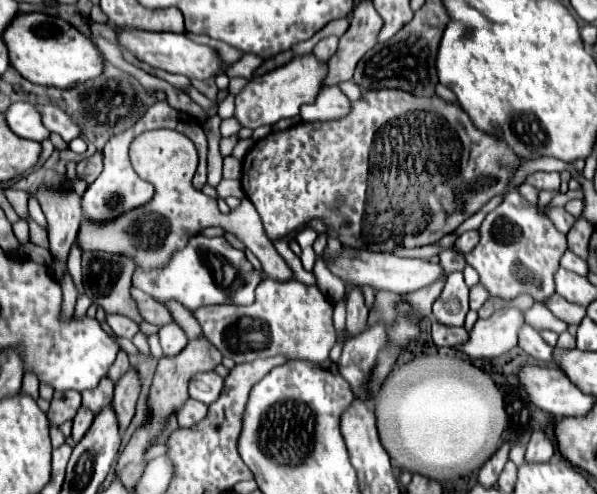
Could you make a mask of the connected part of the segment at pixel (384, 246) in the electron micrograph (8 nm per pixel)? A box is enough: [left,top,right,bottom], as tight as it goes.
[243,89,519,253]

